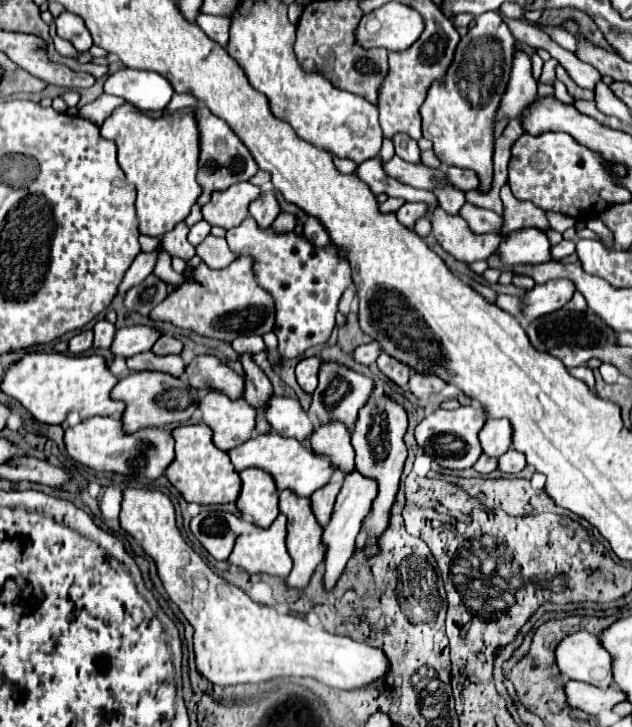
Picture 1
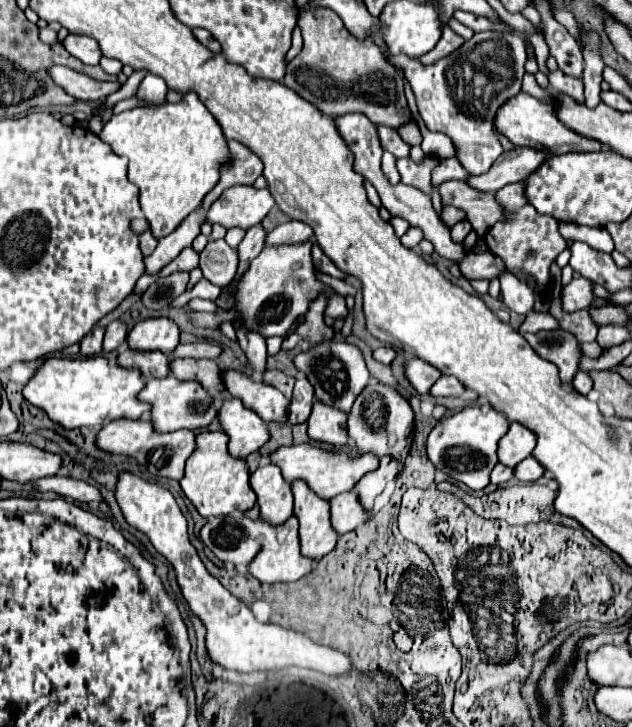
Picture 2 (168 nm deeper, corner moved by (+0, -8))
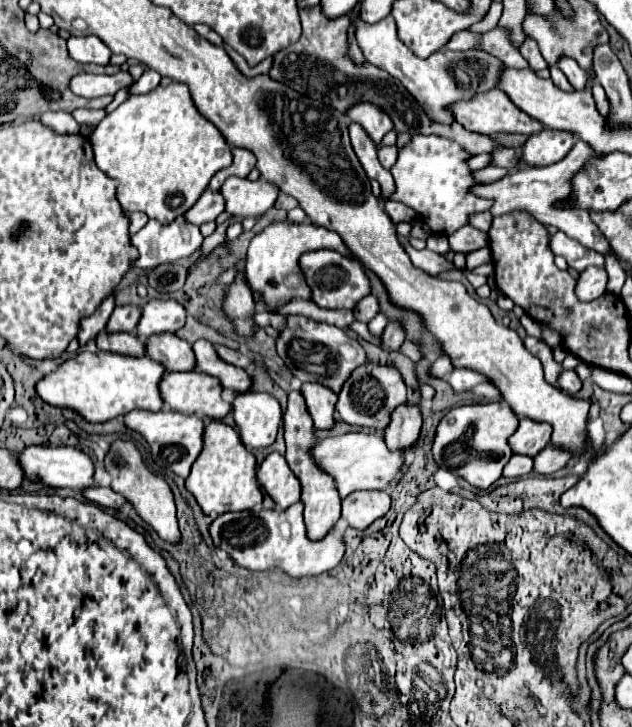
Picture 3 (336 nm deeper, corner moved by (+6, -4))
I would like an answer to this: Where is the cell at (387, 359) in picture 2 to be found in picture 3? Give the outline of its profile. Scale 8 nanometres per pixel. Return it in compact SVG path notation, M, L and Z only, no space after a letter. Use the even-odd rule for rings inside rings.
M387 324L387 328L383 330L383 334L381 334L381 338L379 338L379 346L381 346L381 350L385 350L385 352L395 352L395 350L401 348L403 340L405 340L403 330L401 330L397 324Z

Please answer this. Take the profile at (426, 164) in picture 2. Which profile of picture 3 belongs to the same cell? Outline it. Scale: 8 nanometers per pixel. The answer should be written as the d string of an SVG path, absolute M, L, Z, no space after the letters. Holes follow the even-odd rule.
M413 136L413 140L399 150L399 158L391 168L395 178L395 194L391 200L403 202L413 208L419 216L423 216L425 224L435 234L453 234L461 226L467 224L467 216L471 212L489 210L491 202L469 194L469 188L477 184L467 168L465 160L469 154L453 140L441 136Z

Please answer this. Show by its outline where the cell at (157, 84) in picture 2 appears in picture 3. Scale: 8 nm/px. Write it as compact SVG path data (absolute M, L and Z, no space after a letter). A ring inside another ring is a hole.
M145 70L143 76L131 86L131 94L147 94L159 86L161 76L155 70Z

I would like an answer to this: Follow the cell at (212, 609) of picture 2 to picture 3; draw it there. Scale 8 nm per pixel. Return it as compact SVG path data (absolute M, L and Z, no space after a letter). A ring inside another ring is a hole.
M117 440L109 454L105 456L105 470L111 474L113 482L111 488L127 498L127 502L135 508L135 512L157 532L157 536L169 544L179 544L181 542L181 532L177 526L177 516L175 516L175 502L173 502L173 492L169 484L155 476L153 472L147 470L147 466L141 460L141 452L135 448L133 442L121 442Z

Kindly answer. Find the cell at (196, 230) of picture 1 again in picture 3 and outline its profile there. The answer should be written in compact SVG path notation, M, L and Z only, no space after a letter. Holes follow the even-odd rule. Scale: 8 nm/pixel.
M179 216L165 226L159 224L157 220L149 220L145 228L139 230L131 240L139 250L135 266L155 268L159 264L191 256L195 250L199 250L203 236L197 226L185 222Z

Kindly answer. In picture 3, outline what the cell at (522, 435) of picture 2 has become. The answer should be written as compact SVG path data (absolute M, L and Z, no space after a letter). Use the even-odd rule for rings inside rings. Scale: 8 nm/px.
M521 418L517 430L509 438L509 446L513 454L535 456L539 450L543 450L549 444L549 438L551 438L549 424L539 424L529 418Z

